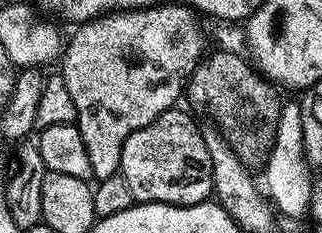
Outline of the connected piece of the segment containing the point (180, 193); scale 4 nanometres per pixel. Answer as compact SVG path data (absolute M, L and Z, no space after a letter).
M174 106L169 111L164 112L159 118L155 118L147 126L143 126L139 130L135 130L123 142L121 147L121 170L120 176L127 182L128 188L131 190L134 201L140 202L142 205L159 204L162 206L192 206L195 204L206 203L210 199L213 190L213 175L211 174L211 156L207 154L207 146L201 137L202 129L197 128L197 124L185 112L180 112L180 107Z

